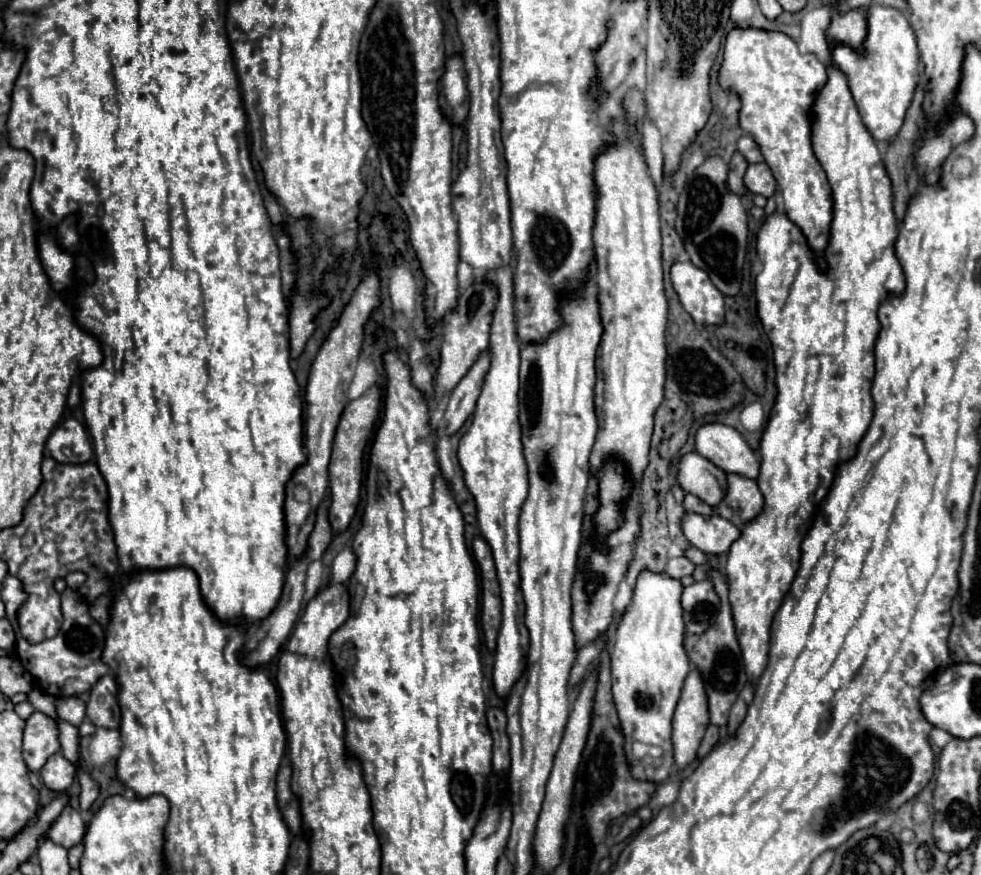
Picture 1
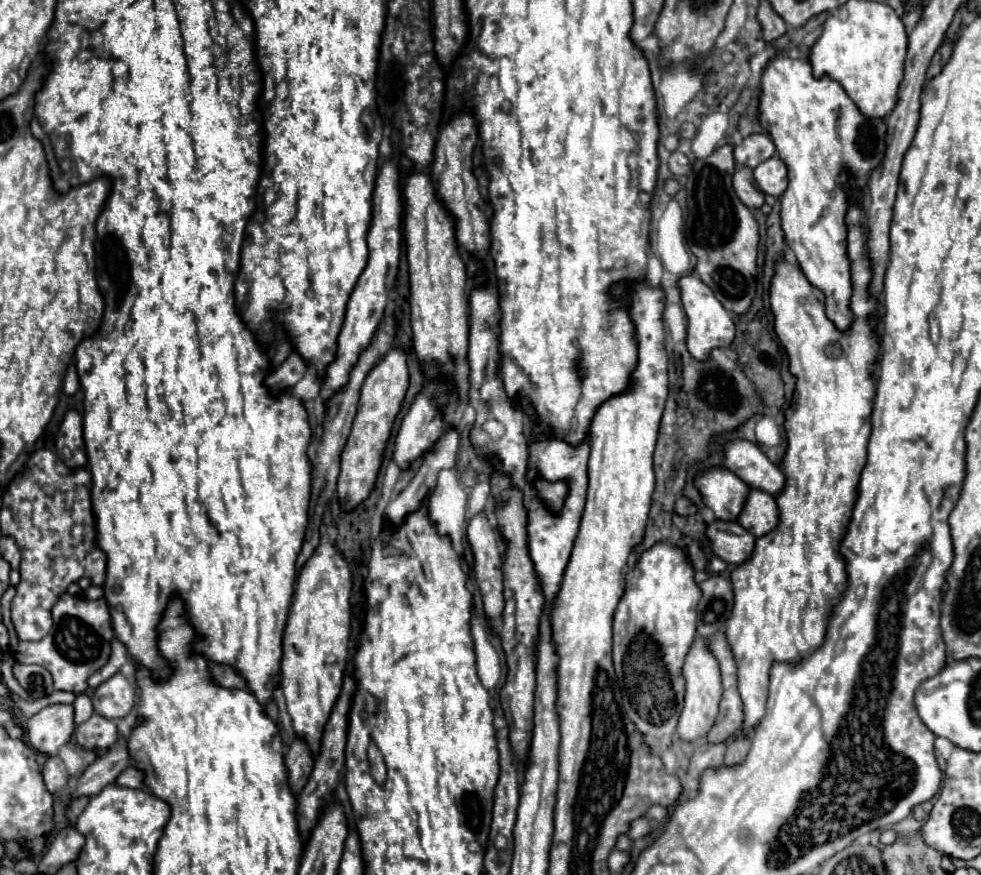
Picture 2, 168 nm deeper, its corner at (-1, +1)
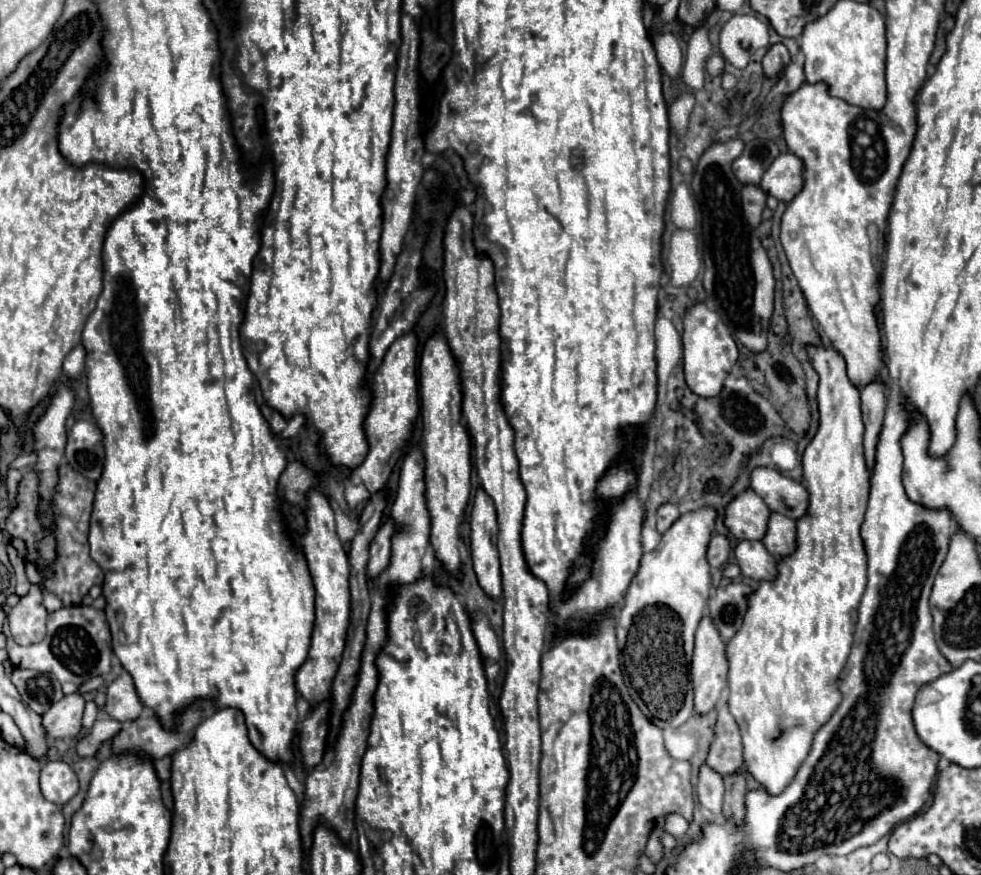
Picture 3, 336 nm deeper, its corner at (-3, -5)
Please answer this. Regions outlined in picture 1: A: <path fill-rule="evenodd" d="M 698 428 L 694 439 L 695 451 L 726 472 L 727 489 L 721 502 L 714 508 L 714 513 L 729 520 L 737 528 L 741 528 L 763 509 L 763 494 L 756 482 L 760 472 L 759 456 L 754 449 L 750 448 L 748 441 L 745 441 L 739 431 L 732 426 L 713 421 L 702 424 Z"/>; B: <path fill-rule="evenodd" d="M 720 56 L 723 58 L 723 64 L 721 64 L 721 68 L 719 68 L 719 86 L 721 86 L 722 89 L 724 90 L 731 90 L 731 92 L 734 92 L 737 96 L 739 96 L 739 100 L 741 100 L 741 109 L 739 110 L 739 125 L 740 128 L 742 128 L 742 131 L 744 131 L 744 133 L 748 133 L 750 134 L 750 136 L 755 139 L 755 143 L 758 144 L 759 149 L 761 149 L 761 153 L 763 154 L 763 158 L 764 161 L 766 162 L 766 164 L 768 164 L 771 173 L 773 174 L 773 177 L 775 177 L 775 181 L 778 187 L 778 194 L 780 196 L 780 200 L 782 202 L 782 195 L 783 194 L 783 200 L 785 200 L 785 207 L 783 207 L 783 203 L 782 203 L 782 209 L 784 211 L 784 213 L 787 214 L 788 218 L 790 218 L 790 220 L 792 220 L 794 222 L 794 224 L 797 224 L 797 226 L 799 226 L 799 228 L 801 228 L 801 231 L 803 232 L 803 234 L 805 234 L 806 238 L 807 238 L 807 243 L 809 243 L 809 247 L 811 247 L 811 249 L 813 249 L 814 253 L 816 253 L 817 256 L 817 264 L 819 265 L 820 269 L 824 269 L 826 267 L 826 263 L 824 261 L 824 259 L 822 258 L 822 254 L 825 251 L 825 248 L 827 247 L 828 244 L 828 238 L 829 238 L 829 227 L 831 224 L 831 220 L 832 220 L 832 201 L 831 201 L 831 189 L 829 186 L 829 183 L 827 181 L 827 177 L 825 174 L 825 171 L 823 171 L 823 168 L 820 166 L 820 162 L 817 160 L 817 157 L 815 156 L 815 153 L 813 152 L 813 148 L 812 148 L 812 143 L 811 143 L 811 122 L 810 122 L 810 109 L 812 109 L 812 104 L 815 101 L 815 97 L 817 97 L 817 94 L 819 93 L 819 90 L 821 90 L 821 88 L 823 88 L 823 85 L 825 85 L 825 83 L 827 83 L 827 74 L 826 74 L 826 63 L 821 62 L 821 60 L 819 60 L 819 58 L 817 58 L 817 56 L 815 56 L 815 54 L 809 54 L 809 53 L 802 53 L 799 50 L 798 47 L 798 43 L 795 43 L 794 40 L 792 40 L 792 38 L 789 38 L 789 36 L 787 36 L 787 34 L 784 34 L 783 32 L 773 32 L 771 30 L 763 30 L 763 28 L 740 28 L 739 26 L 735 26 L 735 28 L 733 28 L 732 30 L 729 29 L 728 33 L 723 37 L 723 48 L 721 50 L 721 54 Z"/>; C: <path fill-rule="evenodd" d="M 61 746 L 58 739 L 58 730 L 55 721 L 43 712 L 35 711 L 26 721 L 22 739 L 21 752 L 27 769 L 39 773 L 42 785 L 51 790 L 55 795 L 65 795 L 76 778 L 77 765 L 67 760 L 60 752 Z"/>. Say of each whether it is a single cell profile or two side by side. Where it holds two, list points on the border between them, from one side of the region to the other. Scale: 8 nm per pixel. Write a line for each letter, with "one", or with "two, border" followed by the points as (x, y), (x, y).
A: two, border (726, 473), (739, 473), (755, 480)
B: one
C: two, border (59, 752), (55, 752), (43, 764), (39, 773)

